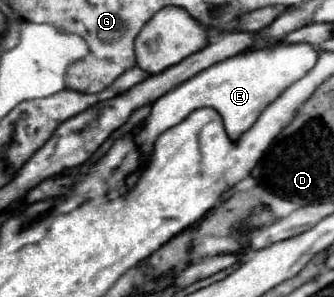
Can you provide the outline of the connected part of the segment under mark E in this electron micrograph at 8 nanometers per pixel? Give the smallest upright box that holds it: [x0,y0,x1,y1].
[135,43,317,155]

